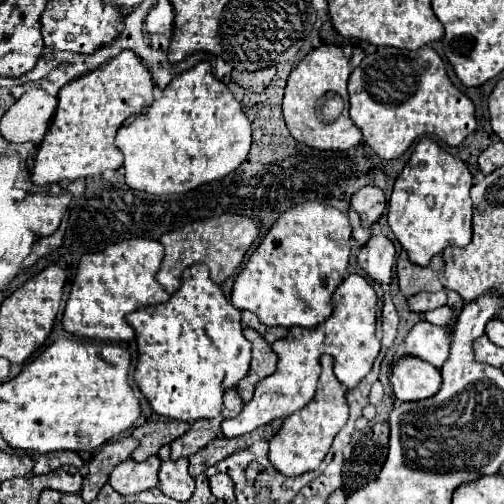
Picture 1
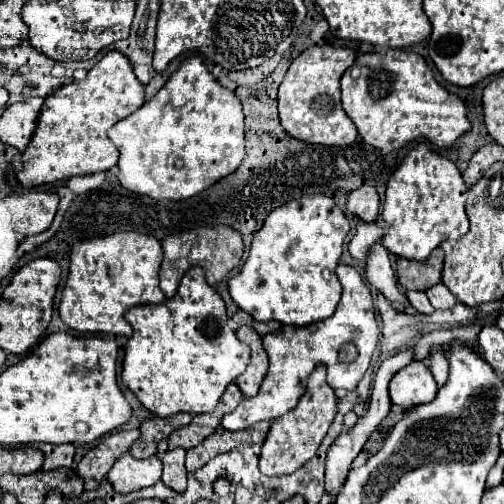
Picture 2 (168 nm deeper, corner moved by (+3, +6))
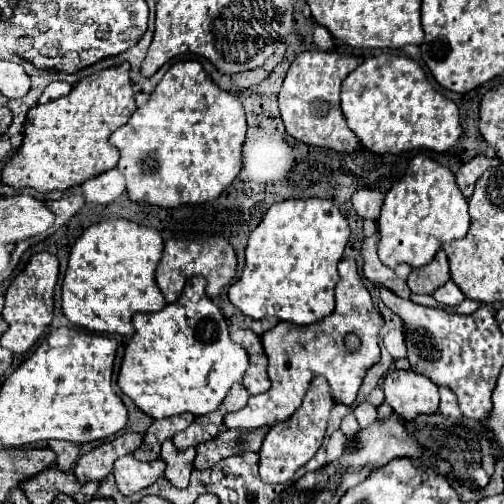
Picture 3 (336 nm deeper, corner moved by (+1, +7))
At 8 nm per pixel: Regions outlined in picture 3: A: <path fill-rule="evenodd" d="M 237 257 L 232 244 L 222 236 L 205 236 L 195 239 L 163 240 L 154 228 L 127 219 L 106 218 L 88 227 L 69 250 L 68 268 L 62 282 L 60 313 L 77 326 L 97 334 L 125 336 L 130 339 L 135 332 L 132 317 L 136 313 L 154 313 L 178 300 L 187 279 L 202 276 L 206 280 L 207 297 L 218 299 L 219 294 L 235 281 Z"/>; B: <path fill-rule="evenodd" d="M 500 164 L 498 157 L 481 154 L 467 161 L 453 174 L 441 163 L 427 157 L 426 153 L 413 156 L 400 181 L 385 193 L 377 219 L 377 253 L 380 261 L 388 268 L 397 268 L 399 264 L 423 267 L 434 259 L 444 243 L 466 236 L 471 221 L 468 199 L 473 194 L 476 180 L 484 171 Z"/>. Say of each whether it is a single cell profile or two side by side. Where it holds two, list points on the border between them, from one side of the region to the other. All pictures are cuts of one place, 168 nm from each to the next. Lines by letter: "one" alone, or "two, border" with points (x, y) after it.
A: two, border (165, 240), (163, 251), (154, 271), (154, 278), (167, 303)
B: two, border (455, 174), (454, 178), (457, 188), (467, 200)

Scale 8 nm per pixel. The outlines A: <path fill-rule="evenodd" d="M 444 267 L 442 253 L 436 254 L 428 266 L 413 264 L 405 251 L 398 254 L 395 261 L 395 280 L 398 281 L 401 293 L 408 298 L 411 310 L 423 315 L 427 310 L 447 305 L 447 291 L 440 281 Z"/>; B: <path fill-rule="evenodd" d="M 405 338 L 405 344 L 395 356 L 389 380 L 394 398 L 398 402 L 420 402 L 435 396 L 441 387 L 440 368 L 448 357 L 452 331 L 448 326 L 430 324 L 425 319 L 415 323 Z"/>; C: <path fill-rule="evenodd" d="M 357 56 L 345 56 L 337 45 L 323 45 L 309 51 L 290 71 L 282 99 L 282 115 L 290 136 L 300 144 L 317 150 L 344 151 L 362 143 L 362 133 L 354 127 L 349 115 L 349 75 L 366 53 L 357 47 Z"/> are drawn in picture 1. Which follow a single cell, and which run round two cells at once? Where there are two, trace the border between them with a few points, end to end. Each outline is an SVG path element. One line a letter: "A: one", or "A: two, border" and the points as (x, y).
A: two, border (442, 289), (421, 291), (408, 298)
B: two, border (394, 361), (397, 358), (413, 355), (439, 369)
C: one

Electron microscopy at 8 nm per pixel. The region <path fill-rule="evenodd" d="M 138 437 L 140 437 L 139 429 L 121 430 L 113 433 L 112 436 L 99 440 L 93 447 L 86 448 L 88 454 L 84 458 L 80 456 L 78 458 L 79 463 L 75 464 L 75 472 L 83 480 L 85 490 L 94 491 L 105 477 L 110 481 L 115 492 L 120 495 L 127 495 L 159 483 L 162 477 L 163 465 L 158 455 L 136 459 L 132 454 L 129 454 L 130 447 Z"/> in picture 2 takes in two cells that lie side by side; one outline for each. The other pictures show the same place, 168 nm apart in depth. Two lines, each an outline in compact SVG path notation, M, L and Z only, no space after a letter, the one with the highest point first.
M139 429L121 430L86 448L88 454L84 458L80 456L79 463L75 464L75 472L83 480L85 490L94 491L107 477L117 458L129 452L138 437Z
M126 452L114 462L108 471L107 479L115 492L120 495L127 495L159 483L162 477L162 469L163 465L158 455L136 459L132 454Z

